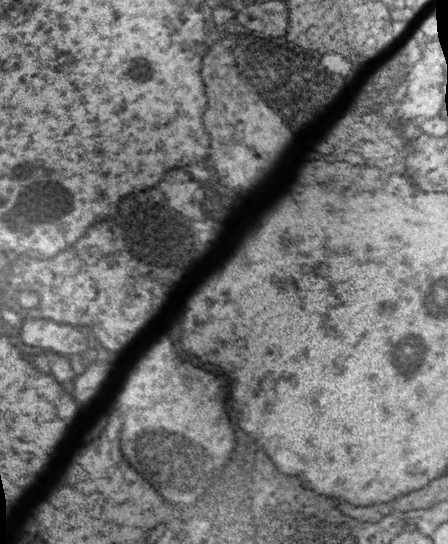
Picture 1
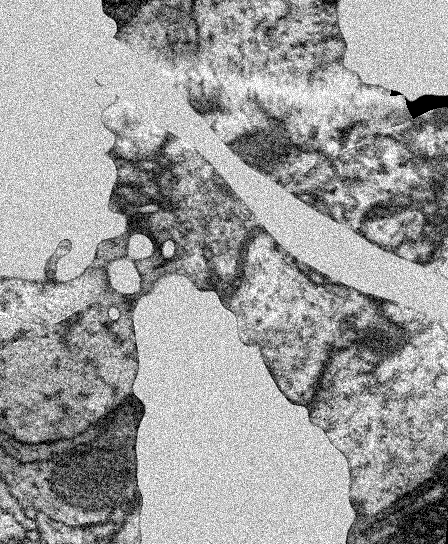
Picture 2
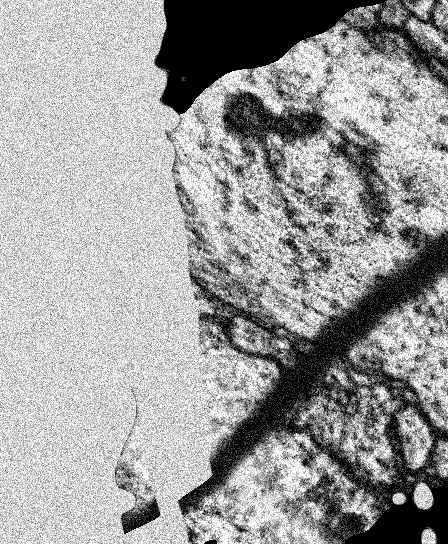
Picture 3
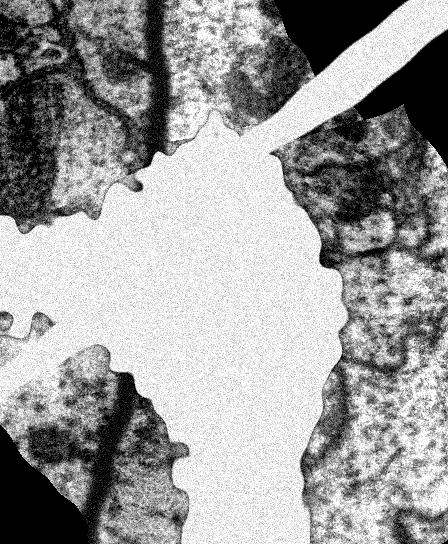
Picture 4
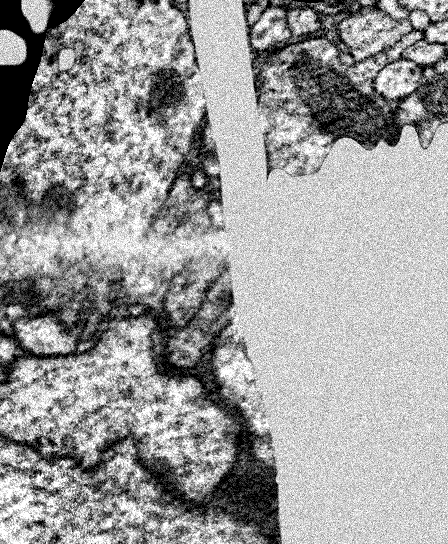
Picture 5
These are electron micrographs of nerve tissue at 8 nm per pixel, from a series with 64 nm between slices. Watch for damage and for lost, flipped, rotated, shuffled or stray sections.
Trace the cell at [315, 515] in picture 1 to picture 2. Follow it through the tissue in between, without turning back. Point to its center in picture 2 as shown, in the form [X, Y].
[80, 488]

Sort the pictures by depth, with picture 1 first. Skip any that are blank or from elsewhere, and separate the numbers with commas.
1, 2, 3, 4, 5

